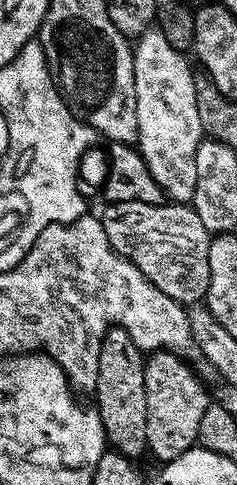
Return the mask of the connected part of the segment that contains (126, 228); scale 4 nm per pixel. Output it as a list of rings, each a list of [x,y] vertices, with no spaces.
[[[113,201],[102,213],[106,239],[119,257],[124,257],[158,291],[185,307],[203,302],[210,287],[209,231],[202,225],[191,204],[165,203],[151,205],[137,201]]]

